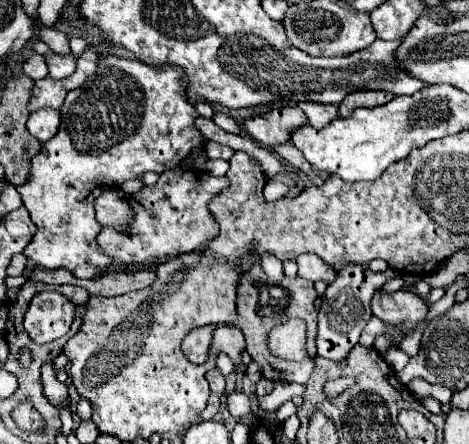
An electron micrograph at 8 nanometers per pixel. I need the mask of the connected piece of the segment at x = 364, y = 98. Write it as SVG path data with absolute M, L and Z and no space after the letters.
M353 91L345 97L343 107L347 107L349 111L357 107L379 107L389 103L393 97L395 95L389 91Z

